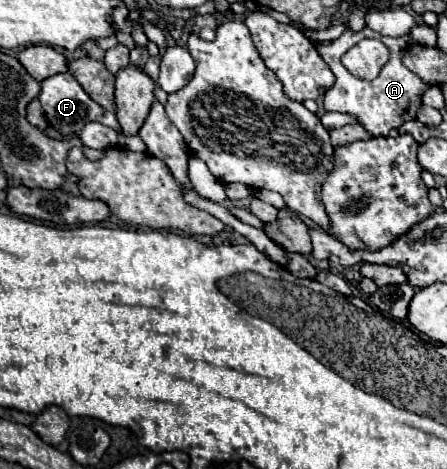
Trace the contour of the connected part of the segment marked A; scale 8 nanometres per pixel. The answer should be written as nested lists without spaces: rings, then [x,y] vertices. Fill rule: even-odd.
[[[350,28],[344,30],[344,34],[336,40],[332,40],[330,44],[322,44],[316,46],[316,50],[320,52],[320,56],[324,58],[324,62],[330,66],[330,70],[336,76],[336,82],[332,84],[332,88],[326,92],[324,96],[324,108],[328,112],[346,112],[358,118],[358,122],[372,134],[372,136],[388,136],[388,132],[392,128],[400,128],[402,122],[416,118],[416,110],[422,104],[420,96],[422,92],[428,88],[428,84],[424,84],[416,74],[412,74],[400,60],[400,50],[404,46],[412,44],[410,36],[402,36],[402,38],[388,38],[388,36],[380,36],[378,32],[372,32],[370,28],[364,28],[362,32],[352,32]],[[364,38],[374,38],[380,40],[382,44],[388,46],[390,50],[390,58],[388,62],[382,66],[380,74],[374,80],[362,80],[352,76],[346,66],[340,62],[340,58],[360,40]]]

